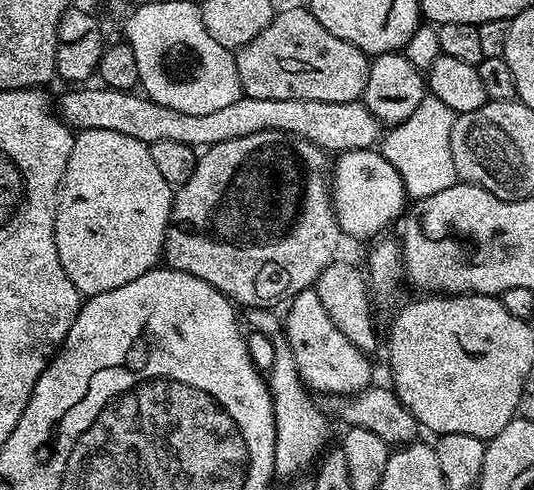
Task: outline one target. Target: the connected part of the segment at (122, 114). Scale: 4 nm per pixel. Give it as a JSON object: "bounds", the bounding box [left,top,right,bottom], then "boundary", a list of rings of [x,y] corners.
{"bounds":[58,87,382,155],"boundary":[[[72,87],[69,88],[72,89],[69,93],[61,95],[58,116],[65,125],[76,131],[81,129],[119,131],[121,135],[130,135],[130,139],[138,139],[147,145],[158,143],[158,139],[174,139],[177,143],[186,143],[193,147],[207,147],[226,143],[226,139],[254,135],[258,131],[282,131],[306,139],[329,154],[339,155],[359,149],[373,148],[382,137],[380,120],[365,107],[363,100],[351,101],[350,103],[322,103],[318,99],[254,99],[241,95],[234,103],[222,107],[222,111],[210,111],[210,115],[182,115],[182,111],[162,107],[162,103],[154,103],[147,95],[141,95],[136,91],[123,93],[117,89],[103,87],[84,88],[88,87]]]}

